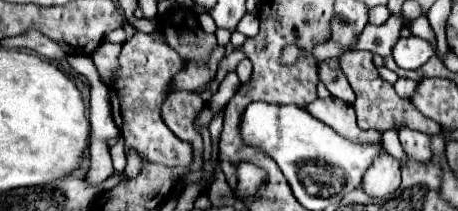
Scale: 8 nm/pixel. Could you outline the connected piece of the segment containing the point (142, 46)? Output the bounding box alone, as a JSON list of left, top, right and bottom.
[109,34,193,166]

